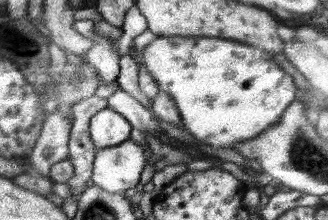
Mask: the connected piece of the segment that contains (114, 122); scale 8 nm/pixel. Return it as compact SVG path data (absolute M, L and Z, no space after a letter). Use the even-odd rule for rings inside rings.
M107 106L91 117L89 125L90 139L97 151L123 143L130 138L131 130L132 124L121 113Z

